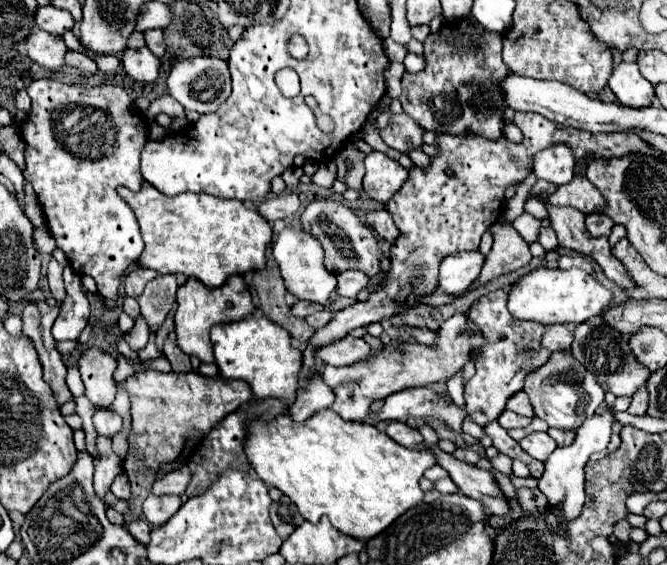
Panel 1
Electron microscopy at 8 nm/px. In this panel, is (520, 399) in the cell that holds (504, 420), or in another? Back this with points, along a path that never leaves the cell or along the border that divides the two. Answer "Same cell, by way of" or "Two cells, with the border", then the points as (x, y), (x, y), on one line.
Two cells, with the border (506, 409), (512, 410), (513, 412), (520, 414), (521, 416), (526, 416), (532, 419)

